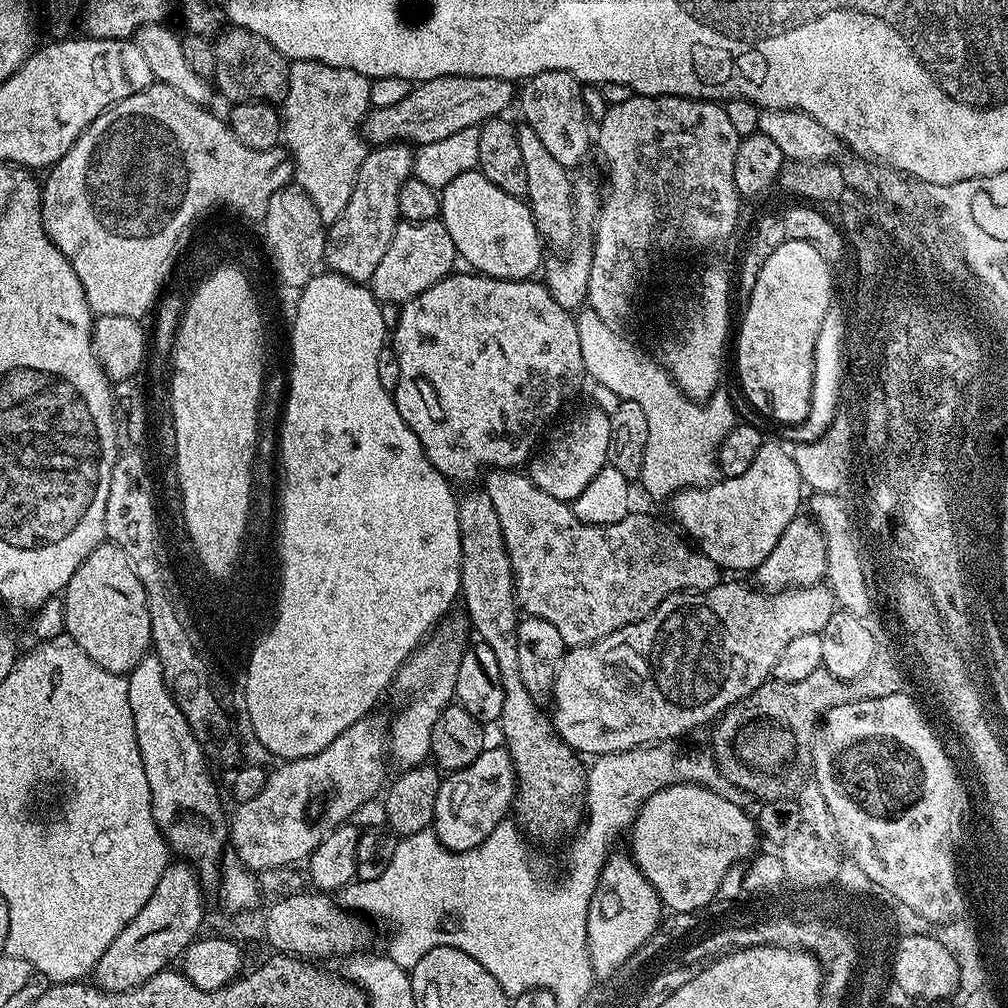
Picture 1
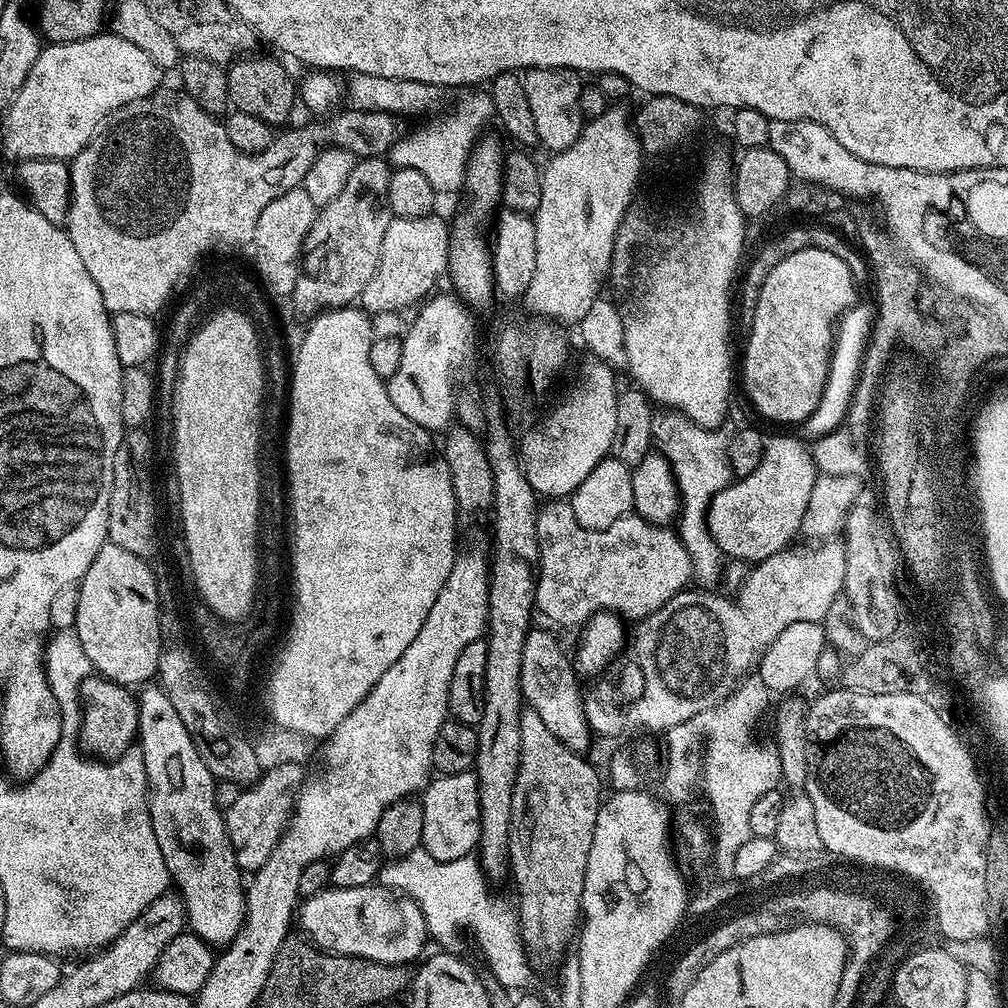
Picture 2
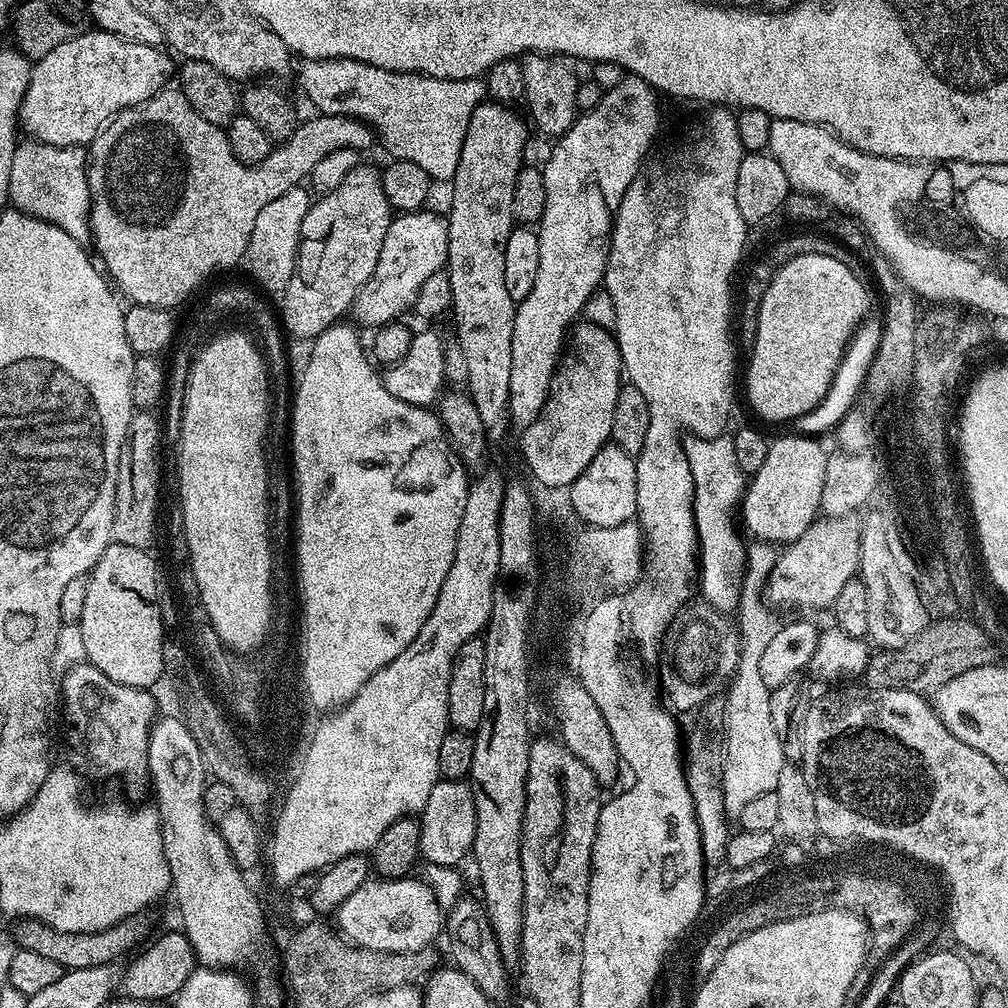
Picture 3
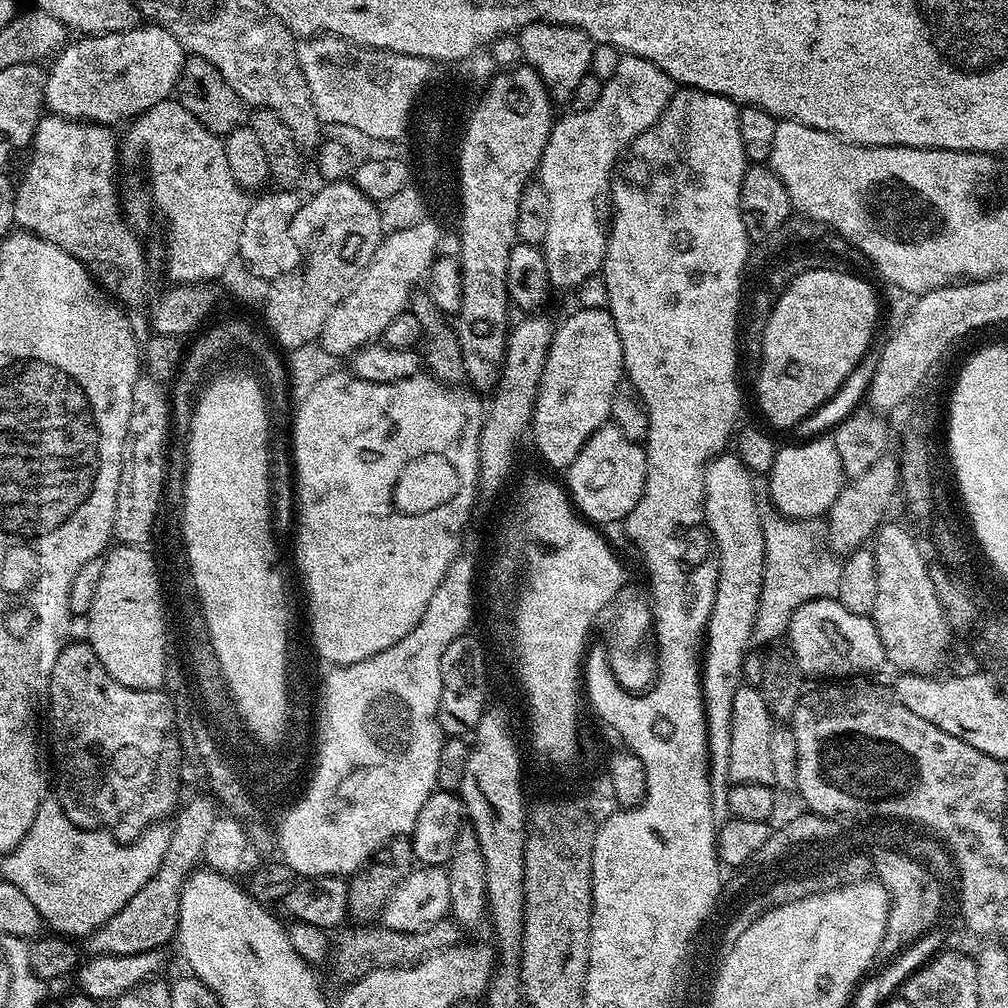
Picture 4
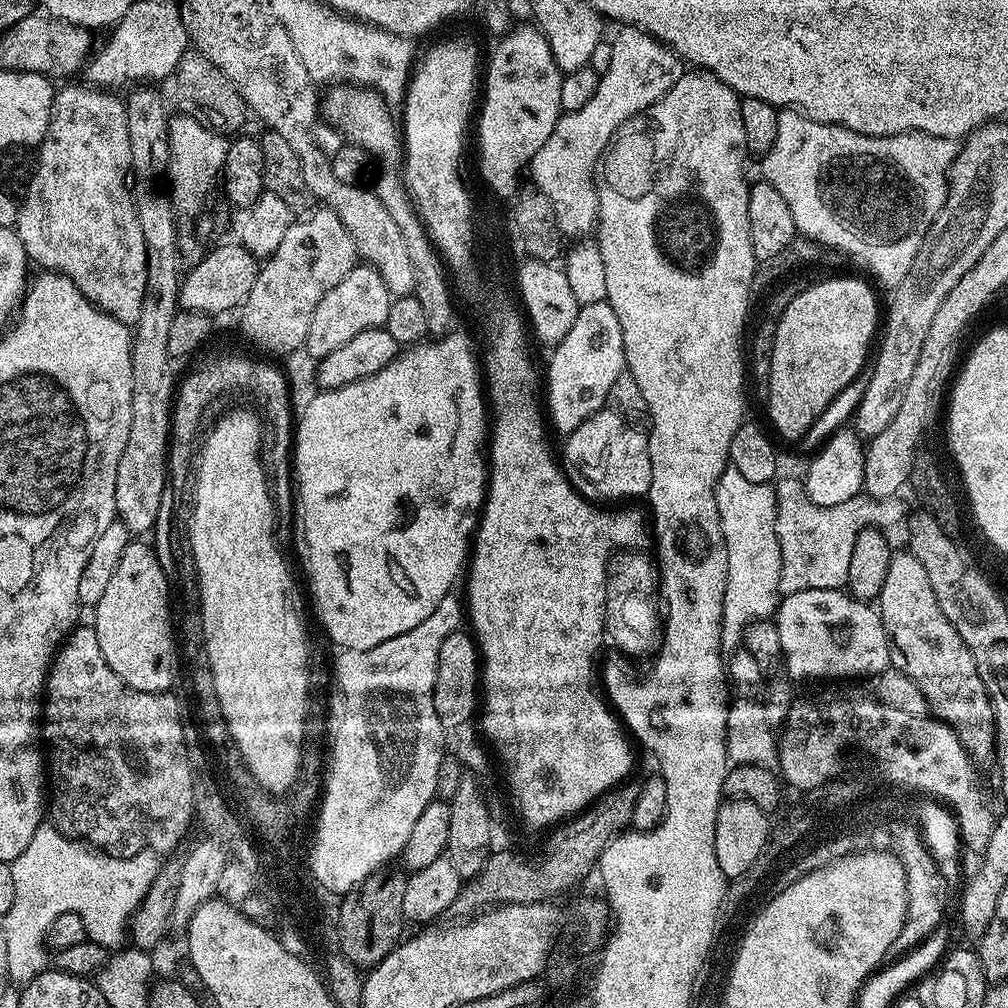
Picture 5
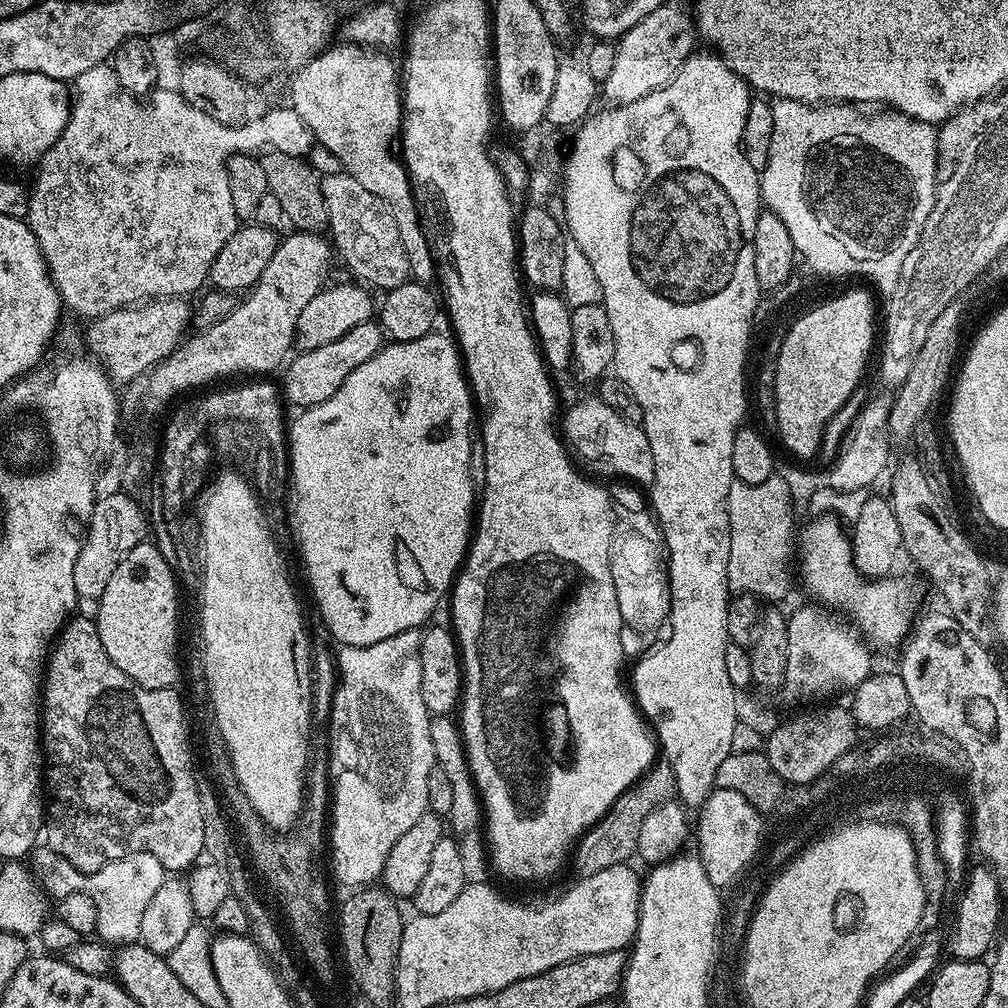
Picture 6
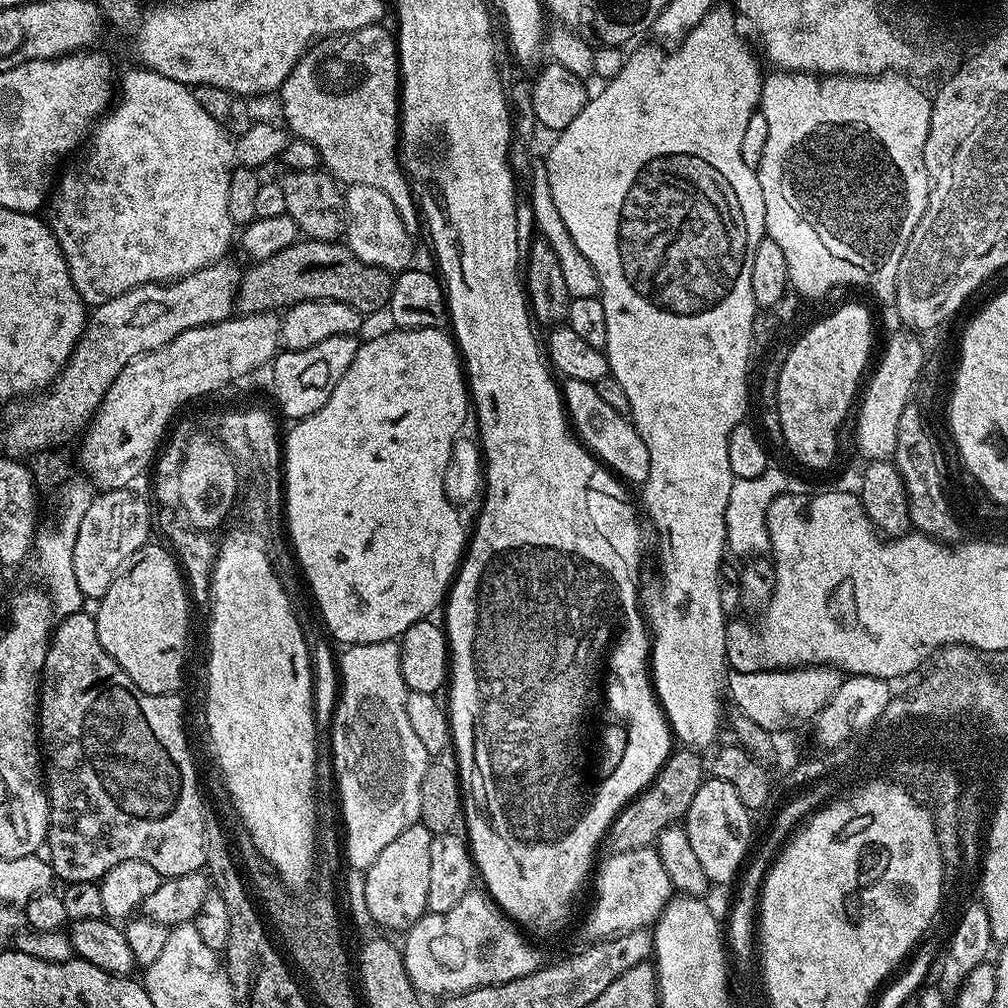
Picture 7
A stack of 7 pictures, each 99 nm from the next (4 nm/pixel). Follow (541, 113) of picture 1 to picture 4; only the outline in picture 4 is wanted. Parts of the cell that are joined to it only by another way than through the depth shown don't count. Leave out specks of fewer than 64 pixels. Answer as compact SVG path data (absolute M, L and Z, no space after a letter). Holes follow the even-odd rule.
M527 24L518 33L518 39L524 55L523 63L533 68L542 78L545 88L553 101L571 101L574 86L589 75L592 67L593 41L578 28L563 28L561 24Z

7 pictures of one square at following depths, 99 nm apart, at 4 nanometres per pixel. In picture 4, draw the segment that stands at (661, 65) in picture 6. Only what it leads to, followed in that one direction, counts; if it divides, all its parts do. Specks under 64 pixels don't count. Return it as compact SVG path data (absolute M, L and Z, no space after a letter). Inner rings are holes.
M624 54L618 70L614 70L614 78L604 81L604 89L594 106L581 112L569 111L569 116L561 120L559 117L553 123L538 169L538 183L550 198L550 226L542 251L548 283L553 289L579 289L586 278L603 269L614 169L632 140L658 122L672 100L673 91L674 81L654 61Z

